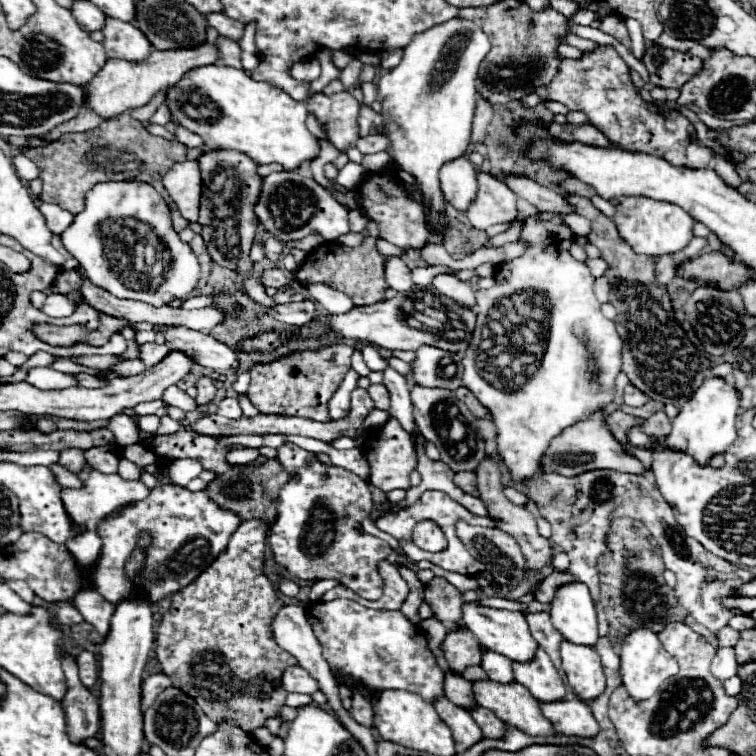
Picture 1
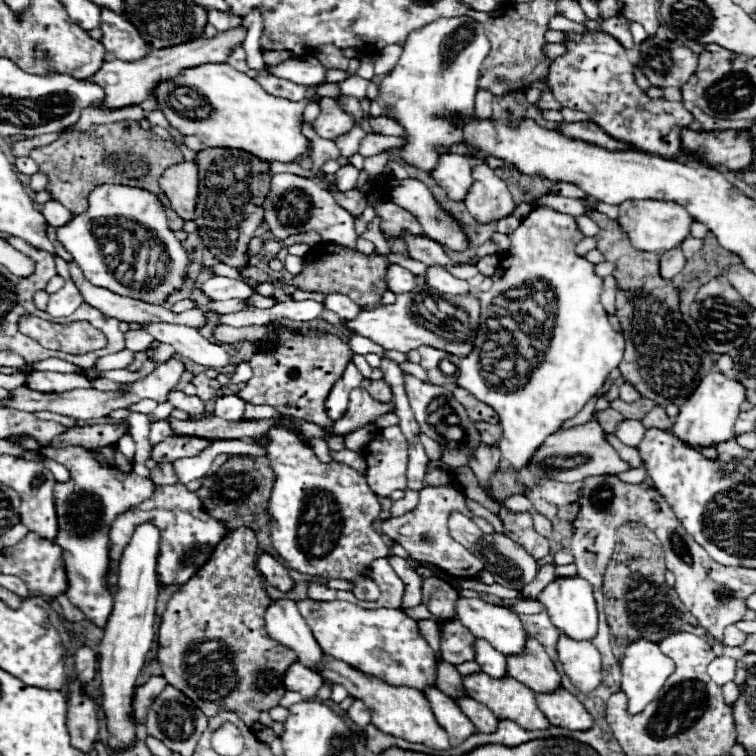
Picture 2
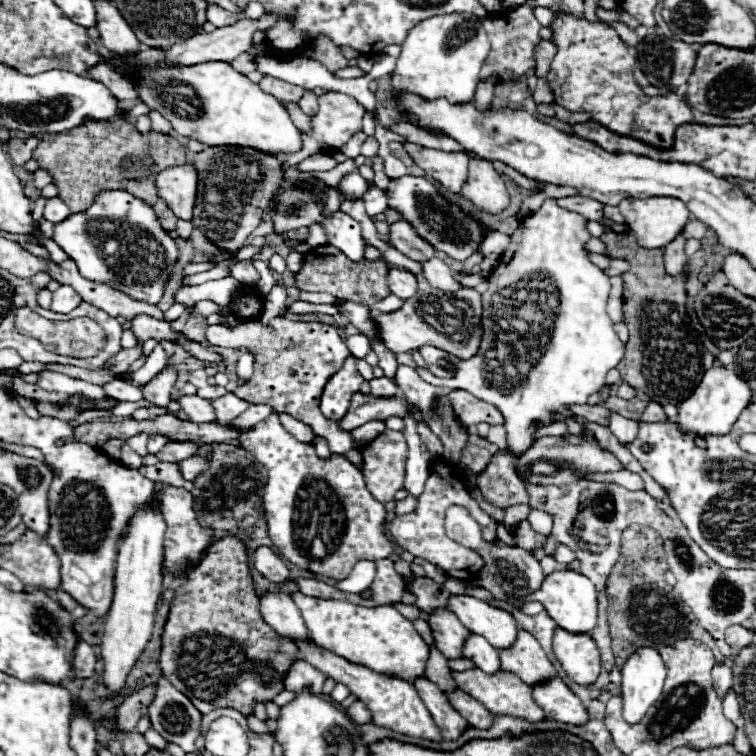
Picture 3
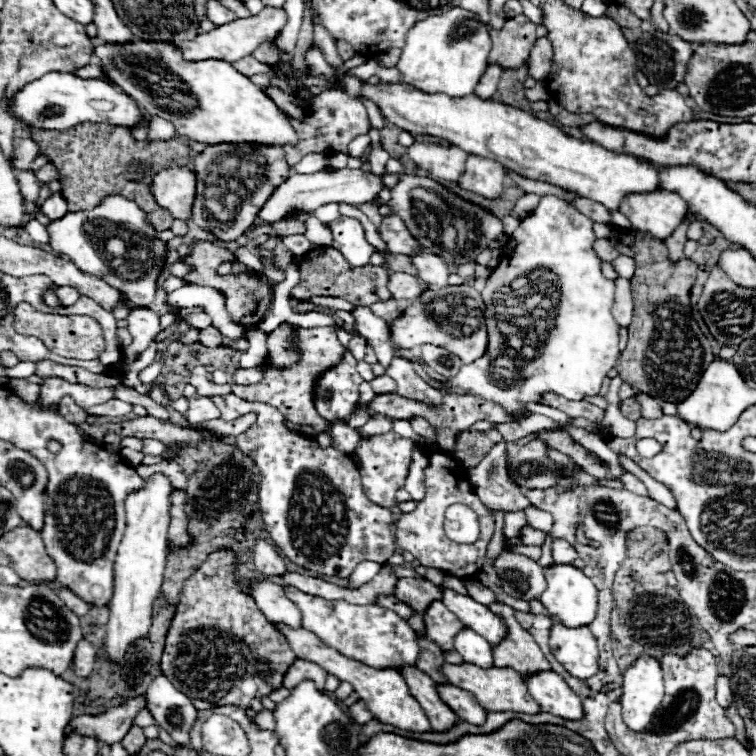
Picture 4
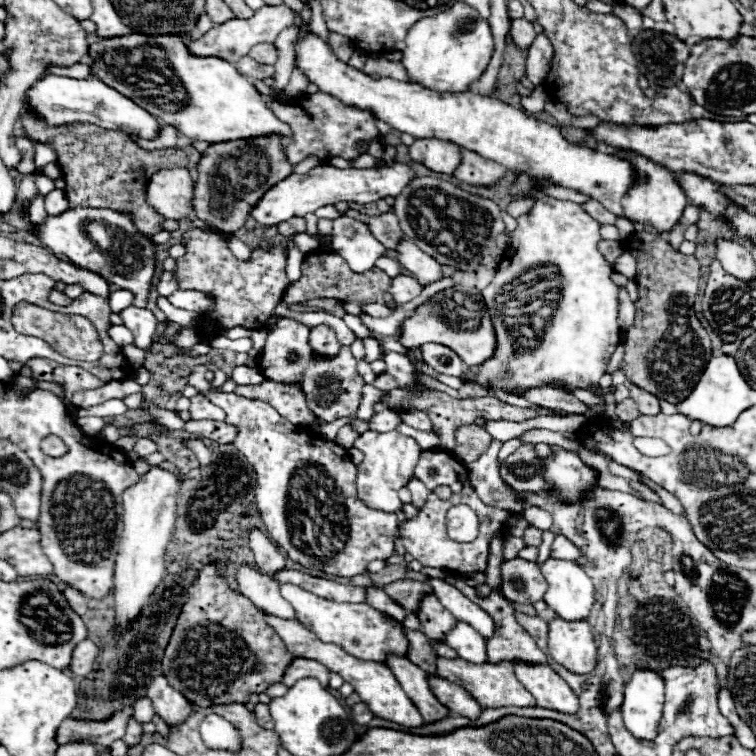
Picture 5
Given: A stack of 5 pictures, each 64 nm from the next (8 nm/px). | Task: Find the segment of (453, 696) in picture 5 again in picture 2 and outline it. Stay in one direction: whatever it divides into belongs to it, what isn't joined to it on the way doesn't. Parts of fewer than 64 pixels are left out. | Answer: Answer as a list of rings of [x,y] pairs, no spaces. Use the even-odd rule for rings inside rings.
[[[472,698],[456,700],[456,704],[458,704],[460,710],[472,720],[472,724],[478,728],[478,732],[484,732],[484,734],[496,732],[500,720],[498,720],[486,706],[482,706],[480,702],[476,702],[476,700],[472,700]]]

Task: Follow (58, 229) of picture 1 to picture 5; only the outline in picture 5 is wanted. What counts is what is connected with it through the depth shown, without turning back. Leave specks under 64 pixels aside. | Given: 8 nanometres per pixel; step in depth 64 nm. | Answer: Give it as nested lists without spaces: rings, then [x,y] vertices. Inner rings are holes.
[[[52,190],[48,196],[46,196],[46,212],[48,216],[58,216],[62,214],[64,210],[68,210],[68,200],[66,200],[66,194],[64,190]]]

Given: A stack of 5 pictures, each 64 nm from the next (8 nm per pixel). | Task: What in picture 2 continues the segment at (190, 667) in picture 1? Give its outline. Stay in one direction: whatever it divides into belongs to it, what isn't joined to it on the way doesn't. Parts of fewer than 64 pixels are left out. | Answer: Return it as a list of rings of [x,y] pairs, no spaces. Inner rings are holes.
[[[246,526],[230,532],[230,536],[226,536],[222,544],[218,544],[218,548],[214,550],[212,558],[204,564],[204,568],[200,568],[194,578],[190,578],[186,584],[178,588],[178,592],[172,594],[158,628],[158,650],[156,650],[162,676],[168,680],[170,686],[190,696],[190,700],[194,700],[194,704],[208,718],[220,712],[236,712],[238,718],[248,728],[254,722],[258,722],[260,712],[268,712],[270,708],[280,704],[280,698],[286,694],[282,682],[284,672],[288,670],[290,664],[298,662],[296,654],[292,650],[278,646],[266,630],[264,614],[274,600],[266,592],[264,578],[258,572],[256,562],[258,562],[256,532]]]

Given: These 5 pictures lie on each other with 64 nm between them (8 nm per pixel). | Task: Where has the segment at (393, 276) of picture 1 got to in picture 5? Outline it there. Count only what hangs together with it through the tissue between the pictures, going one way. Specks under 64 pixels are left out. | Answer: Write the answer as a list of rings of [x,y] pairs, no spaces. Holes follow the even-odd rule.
[[[400,274],[400,276],[392,278],[390,294],[392,294],[392,298],[394,298],[396,304],[404,304],[404,302],[410,302],[414,296],[418,296],[422,292],[422,288],[424,286],[416,278]]]

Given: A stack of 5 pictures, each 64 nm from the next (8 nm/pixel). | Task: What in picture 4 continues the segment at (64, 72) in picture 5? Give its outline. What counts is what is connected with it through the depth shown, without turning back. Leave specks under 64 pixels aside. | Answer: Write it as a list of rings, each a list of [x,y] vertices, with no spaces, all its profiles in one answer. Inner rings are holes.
[[[92,62],[92,64],[88,64],[88,66],[80,68],[80,70],[76,70],[74,74],[76,74],[76,76],[86,76],[86,78],[94,76],[94,78],[100,78],[100,80],[106,80],[106,82],[110,82],[110,80],[108,80],[108,76],[102,72],[102,66],[100,66],[98,62]]]

